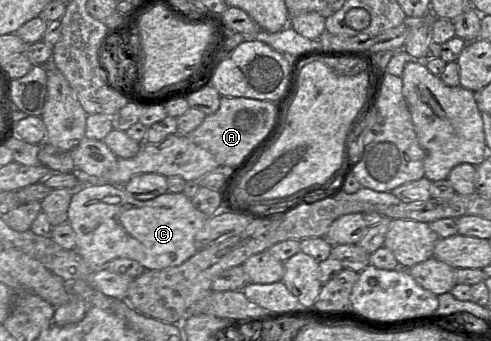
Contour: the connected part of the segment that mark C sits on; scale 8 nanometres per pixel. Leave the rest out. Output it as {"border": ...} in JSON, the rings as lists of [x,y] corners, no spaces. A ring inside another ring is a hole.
{"border":[[[85,179],[84,183],[73,191],[69,207],[67,221],[71,225],[76,235],[76,248],[75,250],[90,264],[90,275],[100,268],[105,268],[105,265],[115,258],[129,258],[137,261],[144,267],[145,270],[160,270],[168,267],[178,266],[188,260],[196,252],[195,236],[197,232],[204,226],[208,216],[198,210],[184,193],[172,193],[167,191],[150,200],[137,200],[123,189],[123,185],[113,185],[106,182],[98,182],[96,180]]]}

